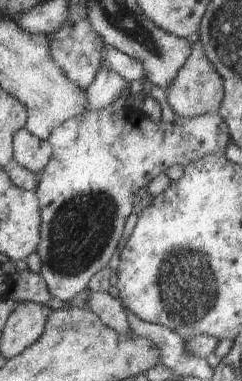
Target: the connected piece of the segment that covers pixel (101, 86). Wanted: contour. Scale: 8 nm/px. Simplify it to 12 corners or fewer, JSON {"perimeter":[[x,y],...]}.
{"perimeter":[[101,61],[86,91],[86,110],[100,111],[128,84]]}

